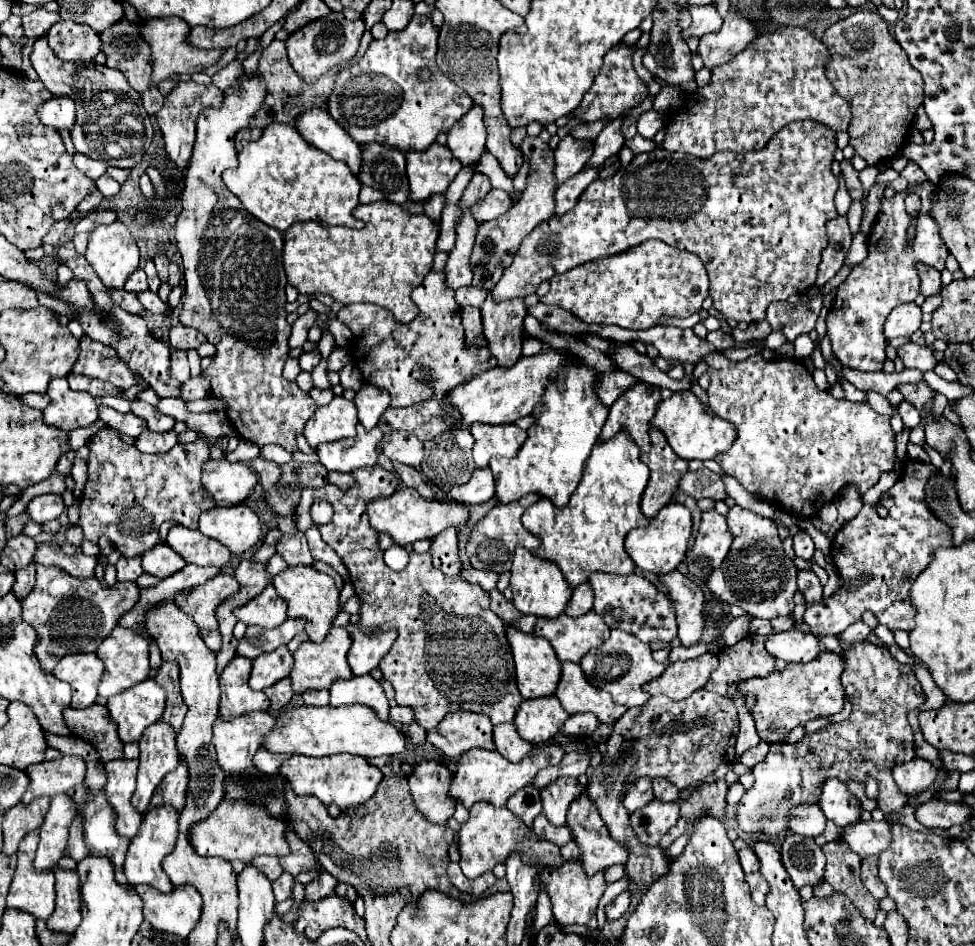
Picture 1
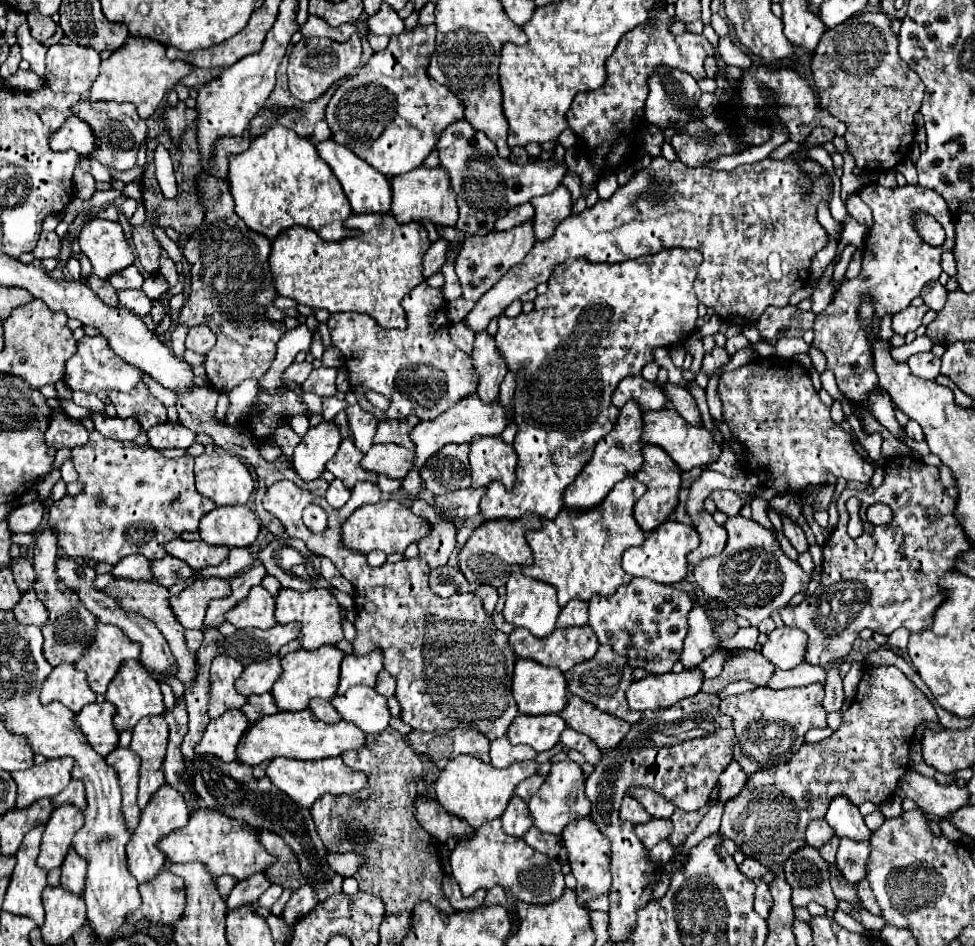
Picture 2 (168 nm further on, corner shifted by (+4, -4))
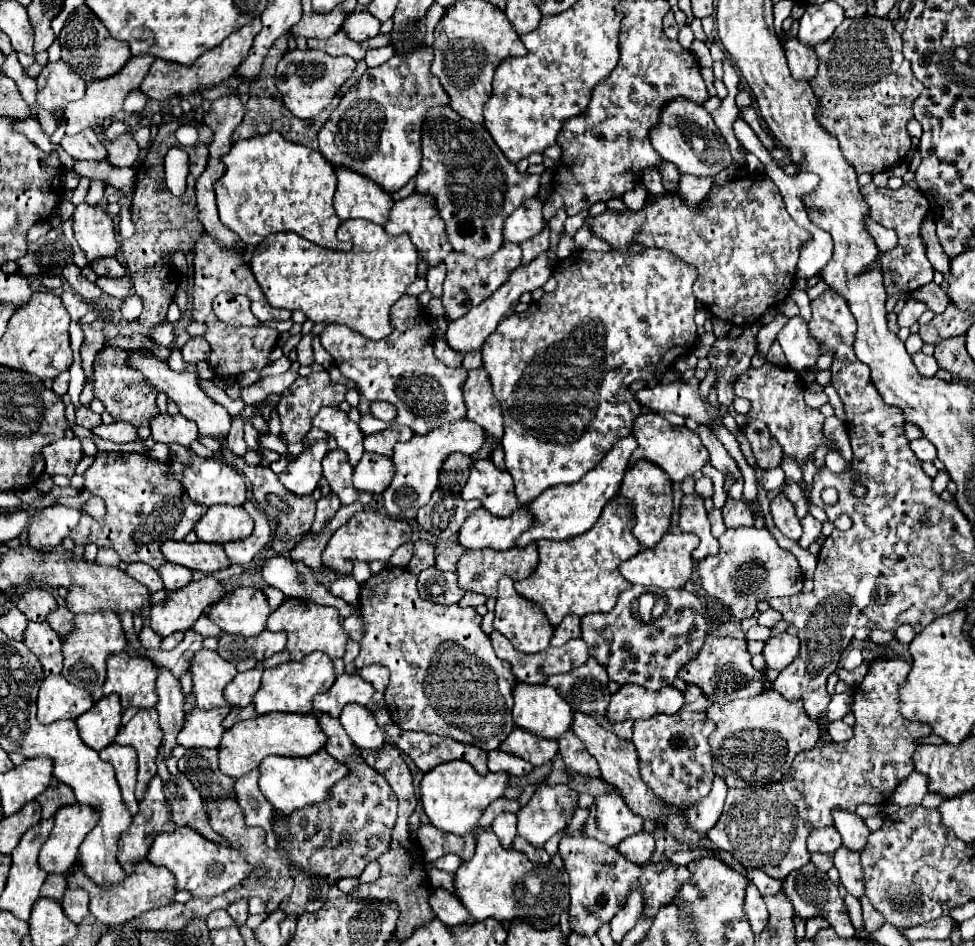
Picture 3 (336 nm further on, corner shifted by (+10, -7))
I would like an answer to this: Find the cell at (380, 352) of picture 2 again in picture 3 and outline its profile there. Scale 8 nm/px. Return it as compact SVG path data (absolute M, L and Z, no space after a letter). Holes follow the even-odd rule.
M403 295L390 313L395 331L381 341L365 339L351 327L341 327L339 323L327 325L321 333L321 345L335 359L339 371L357 385L361 399L361 431L371 435L385 429L383 421L369 415L371 401L393 403L397 407L397 417L393 423L407 425L413 429L413 433L421 435L441 427L443 423L465 417L467 409L463 403L463 383L467 379L467 371L463 367L445 367L445 363L435 359L431 317L421 307L419 297Z

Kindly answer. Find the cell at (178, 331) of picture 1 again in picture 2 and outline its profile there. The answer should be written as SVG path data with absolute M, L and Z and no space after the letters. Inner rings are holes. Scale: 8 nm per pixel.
M193 326L187 334L185 346L197 354L207 354L215 346L215 334L207 326Z

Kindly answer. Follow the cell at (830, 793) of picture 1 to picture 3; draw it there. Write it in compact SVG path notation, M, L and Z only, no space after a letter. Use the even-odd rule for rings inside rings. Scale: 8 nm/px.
M833 809L831 815L833 815L835 829L843 837L843 845L851 851L861 851L867 843L869 833L871 833L867 829L867 825L863 823L863 819L857 817L855 813L847 813L847 811L841 811L841 809Z

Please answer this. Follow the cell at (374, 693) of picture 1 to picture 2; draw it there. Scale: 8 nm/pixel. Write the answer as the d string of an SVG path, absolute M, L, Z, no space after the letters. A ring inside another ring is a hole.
M355 686L331 700L343 720L355 724L365 734L381 734L391 720L387 700L373 688Z

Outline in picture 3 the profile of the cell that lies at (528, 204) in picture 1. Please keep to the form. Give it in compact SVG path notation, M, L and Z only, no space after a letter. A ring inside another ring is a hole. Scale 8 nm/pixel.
M503 243L501 251L495 251L489 259L473 259L473 255L459 255L457 251L445 257L447 277L443 283L443 307L449 321L463 317L471 307L487 299L499 285L503 285L511 271L521 265L521 247L517 243Z

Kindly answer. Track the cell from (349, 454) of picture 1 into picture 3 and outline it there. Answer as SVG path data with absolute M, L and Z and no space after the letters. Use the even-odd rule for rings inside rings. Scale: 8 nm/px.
M335 449L329 451L323 459L323 475L329 481L331 491L341 499L343 505L361 501L363 505L369 505L369 501L373 499L373 493L369 491L357 491L351 483L351 475L353 475L353 467L347 461L345 451Z

